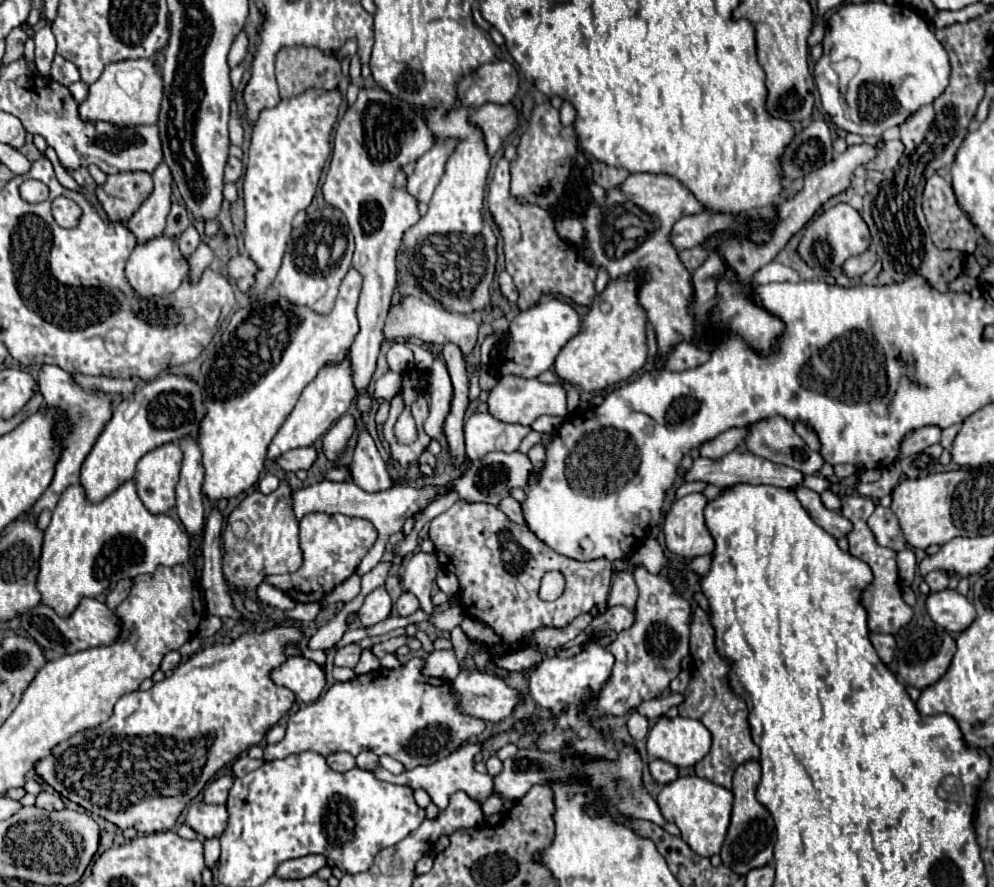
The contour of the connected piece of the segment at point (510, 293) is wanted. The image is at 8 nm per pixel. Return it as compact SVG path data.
M501 272L499 274L499 288L503 292L503 296L511 302L517 300L517 290L515 290L515 284L513 284L513 278L507 274L507 272Z

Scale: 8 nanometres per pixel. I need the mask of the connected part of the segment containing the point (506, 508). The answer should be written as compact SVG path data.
M503 498L503 500L497 504L497 508L499 508L503 514L507 514L509 520L513 520L513 522L517 522L517 524L525 524L523 512L521 512L521 504L519 504L517 500L513 500L513 498Z

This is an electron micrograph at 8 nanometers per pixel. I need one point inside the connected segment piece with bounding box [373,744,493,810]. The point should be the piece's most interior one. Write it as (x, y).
(440, 780)

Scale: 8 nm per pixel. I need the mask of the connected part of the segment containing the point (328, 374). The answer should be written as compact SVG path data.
M345 360L339 366L325 366L319 372L319 376L303 390L297 406L287 416L287 420L283 422L279 432L275 434L273 442L269 444L269 452L267 452L269 460L277 462L277 458L281 458L281 454L285 454L293 448L313 446L313 442L317 438L321 438L329 430L329 426L345 414L345 410L349 408L353 398L355 398L355 388L353 388L349 360Z

